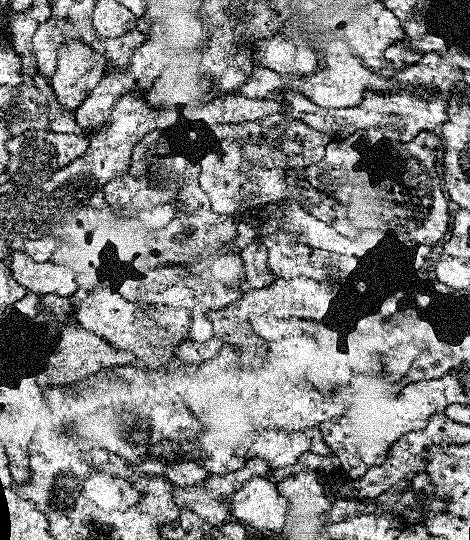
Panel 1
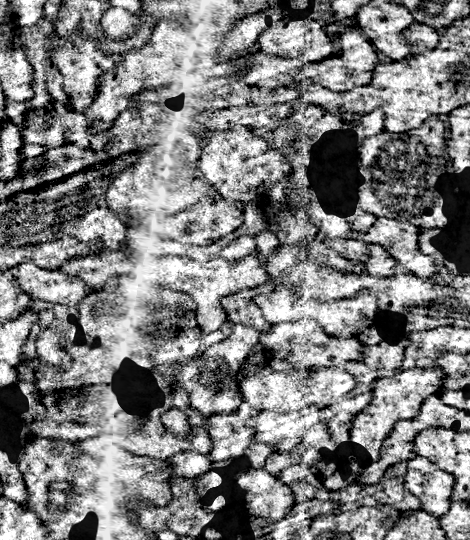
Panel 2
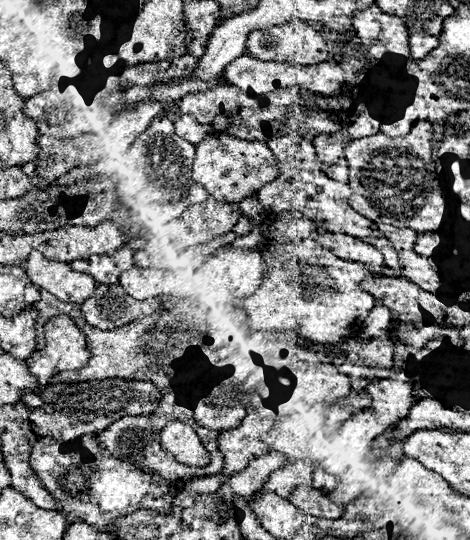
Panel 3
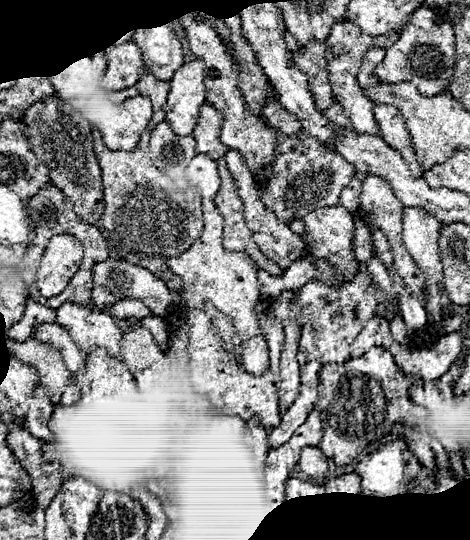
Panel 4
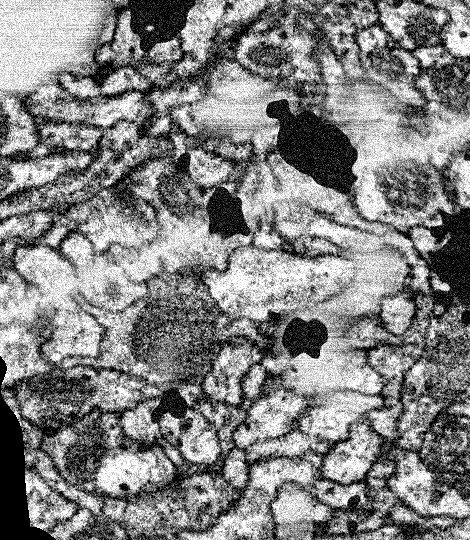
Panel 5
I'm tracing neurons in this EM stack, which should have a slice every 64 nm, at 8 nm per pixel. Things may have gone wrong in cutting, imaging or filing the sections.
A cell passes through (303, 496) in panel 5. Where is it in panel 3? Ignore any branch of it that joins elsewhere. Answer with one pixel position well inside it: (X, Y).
(276, 514)

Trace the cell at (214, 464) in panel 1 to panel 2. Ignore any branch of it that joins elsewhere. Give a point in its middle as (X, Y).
(231, 437)

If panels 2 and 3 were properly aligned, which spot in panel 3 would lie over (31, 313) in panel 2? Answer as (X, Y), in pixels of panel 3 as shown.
(39, 308)

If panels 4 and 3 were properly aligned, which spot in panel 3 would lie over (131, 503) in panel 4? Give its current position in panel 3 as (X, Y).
(424, 428)

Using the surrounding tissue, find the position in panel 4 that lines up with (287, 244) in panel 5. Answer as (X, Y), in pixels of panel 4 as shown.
(268, 305)

